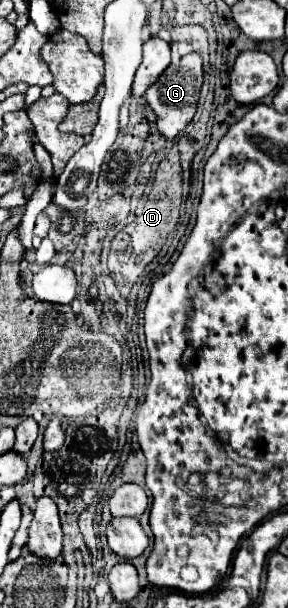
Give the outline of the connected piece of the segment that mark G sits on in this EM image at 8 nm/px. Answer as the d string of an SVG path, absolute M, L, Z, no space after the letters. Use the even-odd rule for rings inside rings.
M187 54L179 60L179 64L171 64L167 72L145 92L145 98L153 112L157 114L157 130L167 138L173 140L195 116L197 102L199 102L199 90L203 84L203 68L201 68L201 56L199 54Z

